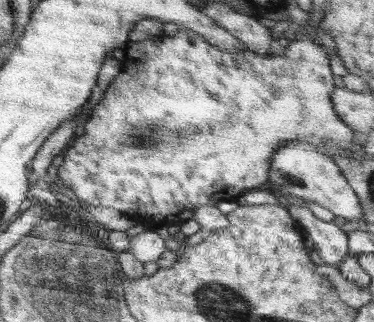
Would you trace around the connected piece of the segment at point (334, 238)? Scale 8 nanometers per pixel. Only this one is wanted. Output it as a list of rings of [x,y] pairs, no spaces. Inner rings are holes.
[[[291,205],[287,212],[303,227],[324,264],[339,268],[338,265],[346,258],[346,254],[351,253],[348,249],[347,233],[333,222],[318,220],[306,205]]]

